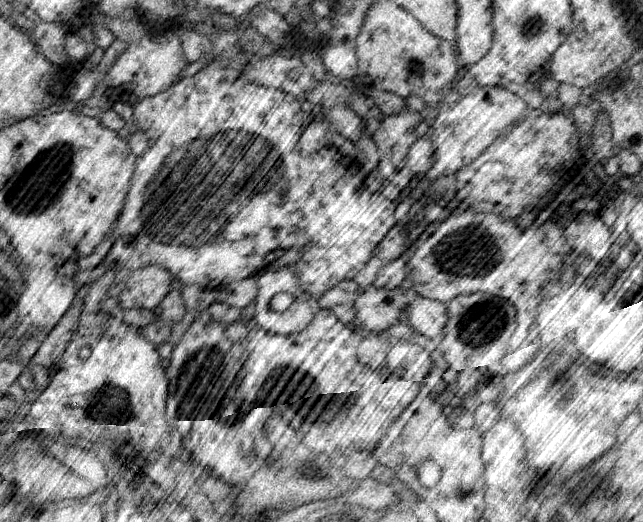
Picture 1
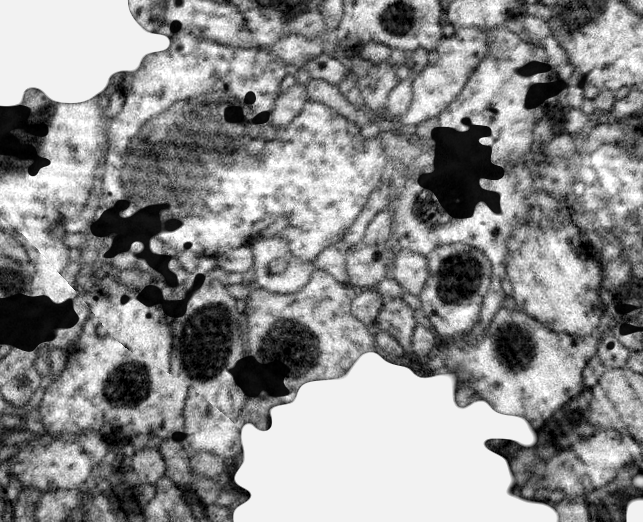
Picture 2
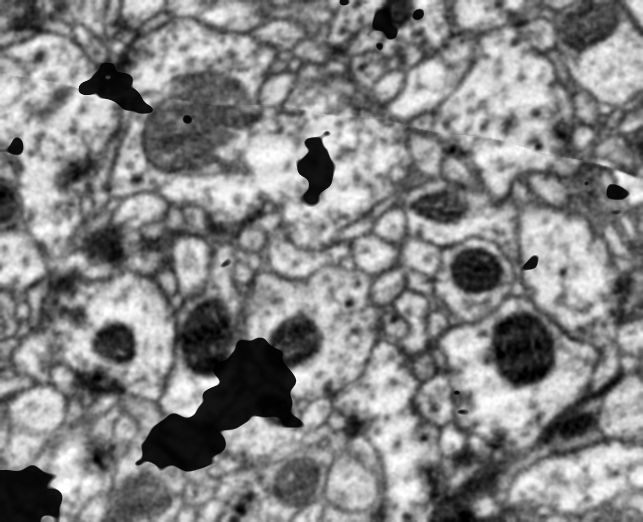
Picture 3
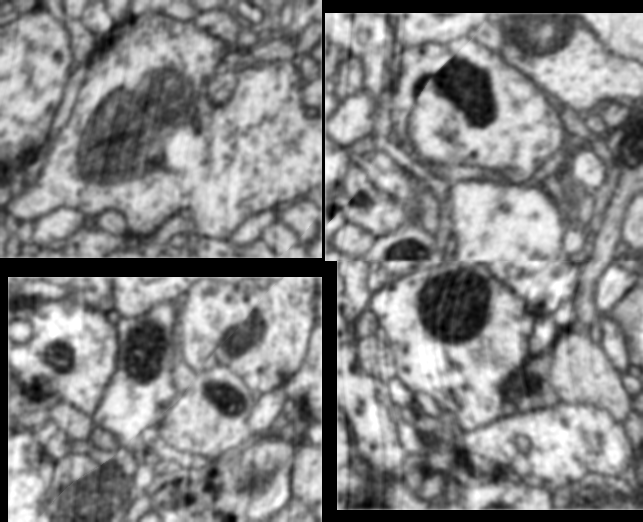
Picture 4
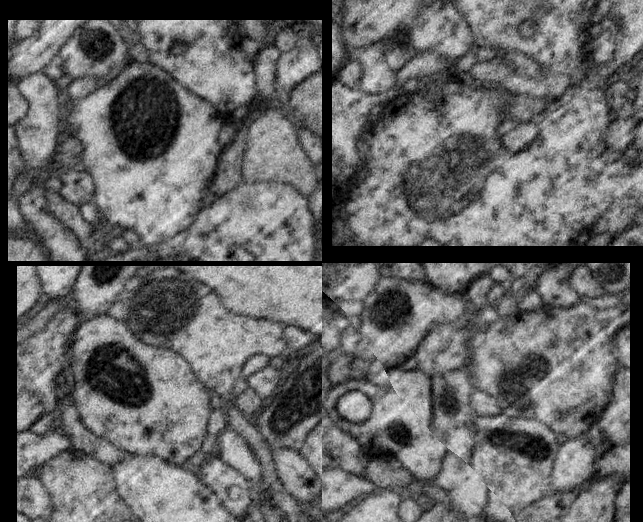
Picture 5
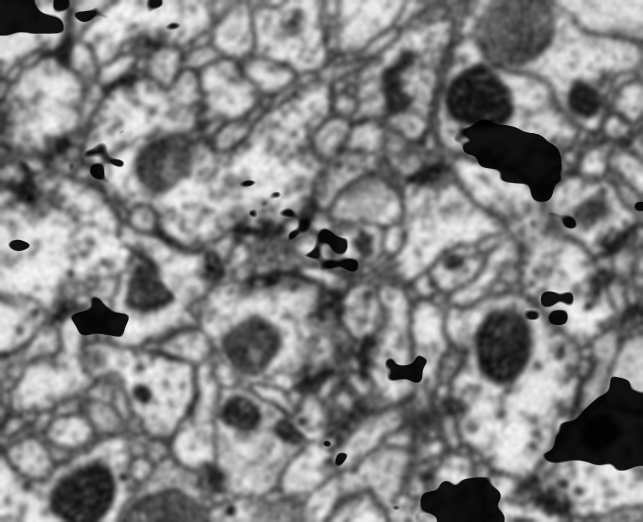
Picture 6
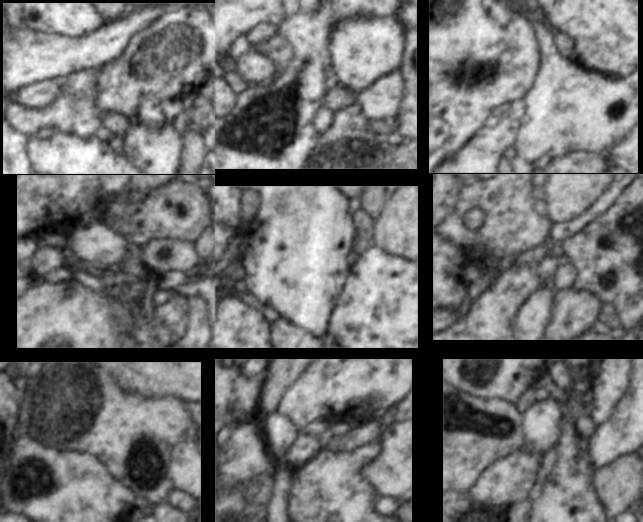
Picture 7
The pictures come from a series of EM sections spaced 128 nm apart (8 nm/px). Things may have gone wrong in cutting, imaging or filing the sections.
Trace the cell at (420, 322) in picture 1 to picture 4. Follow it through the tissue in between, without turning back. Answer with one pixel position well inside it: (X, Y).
(353, 240)

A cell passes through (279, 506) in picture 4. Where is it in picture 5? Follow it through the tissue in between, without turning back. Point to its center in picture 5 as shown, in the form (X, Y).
(595, 511)

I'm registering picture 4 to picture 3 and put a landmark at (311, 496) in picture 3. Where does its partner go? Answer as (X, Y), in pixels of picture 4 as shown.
(267, 496)

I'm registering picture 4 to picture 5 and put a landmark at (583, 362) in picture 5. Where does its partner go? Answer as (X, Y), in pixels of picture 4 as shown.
(280, 308)

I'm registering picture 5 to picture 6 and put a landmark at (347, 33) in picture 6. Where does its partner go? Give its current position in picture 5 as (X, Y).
(613, 45)

